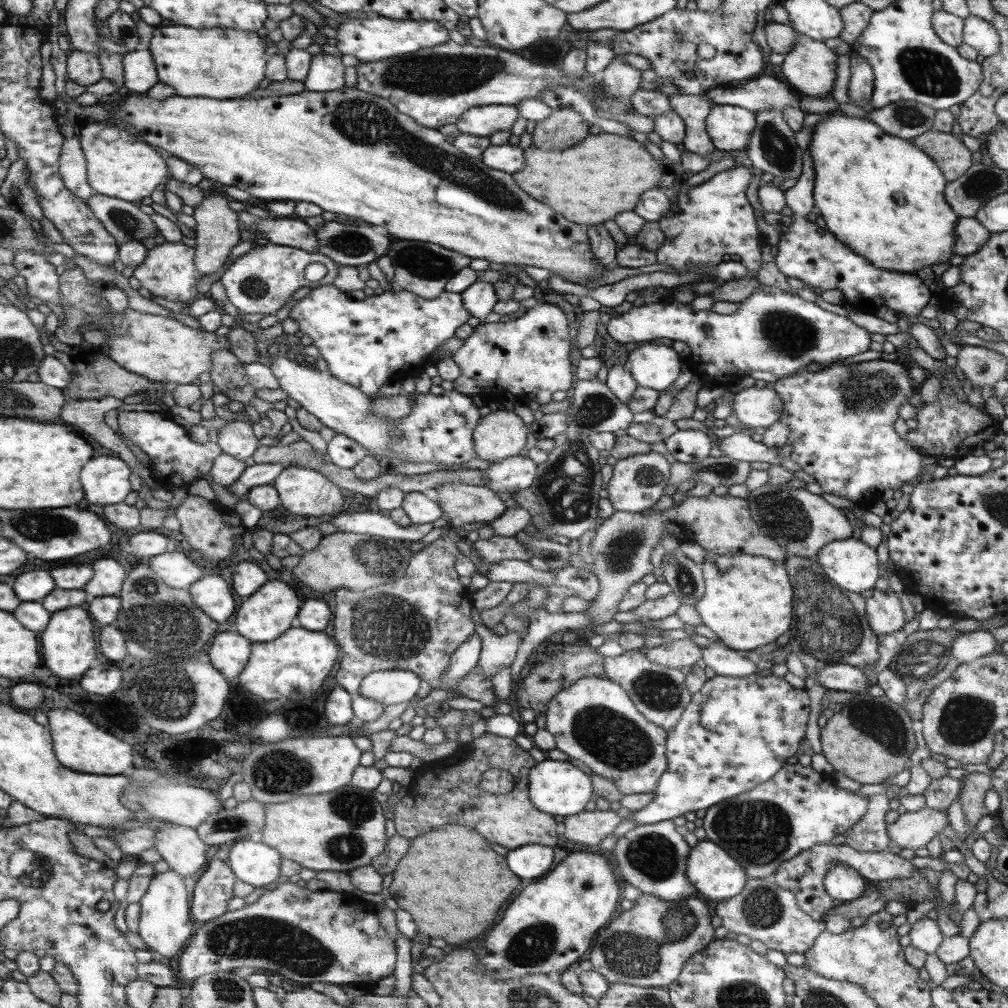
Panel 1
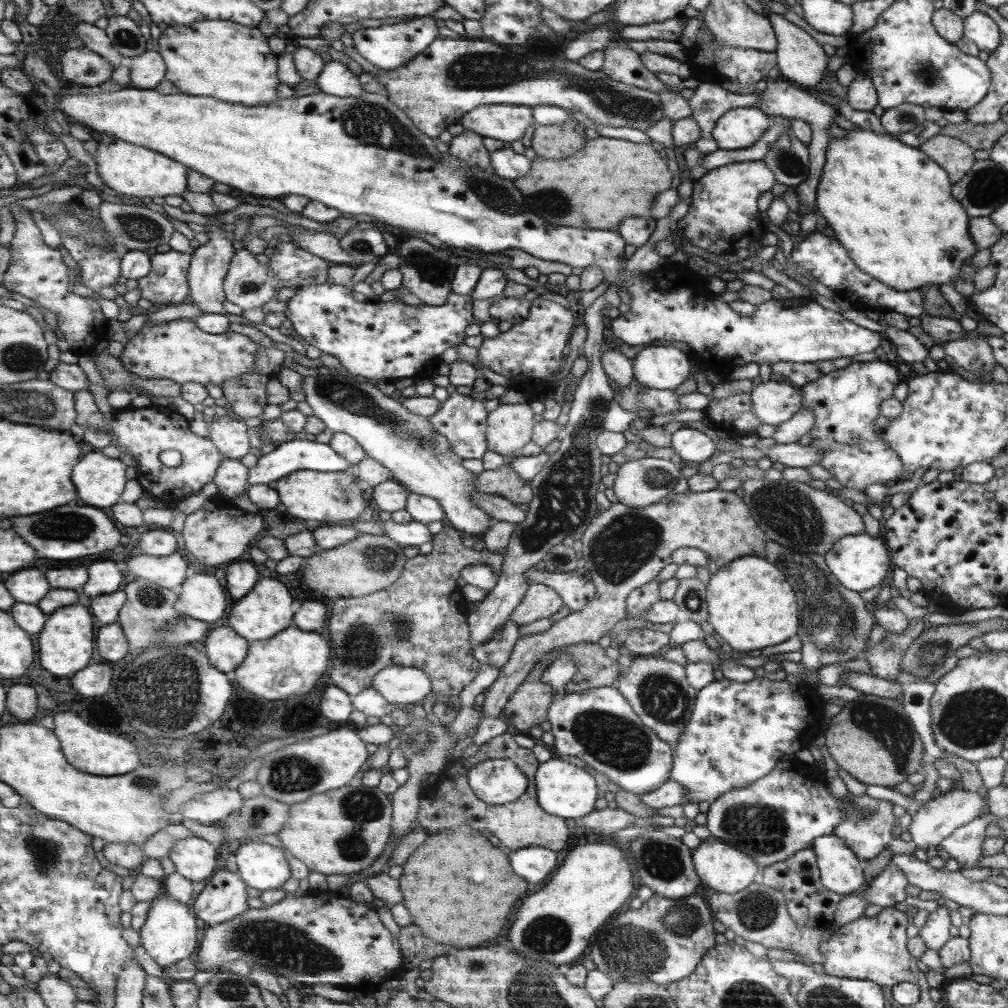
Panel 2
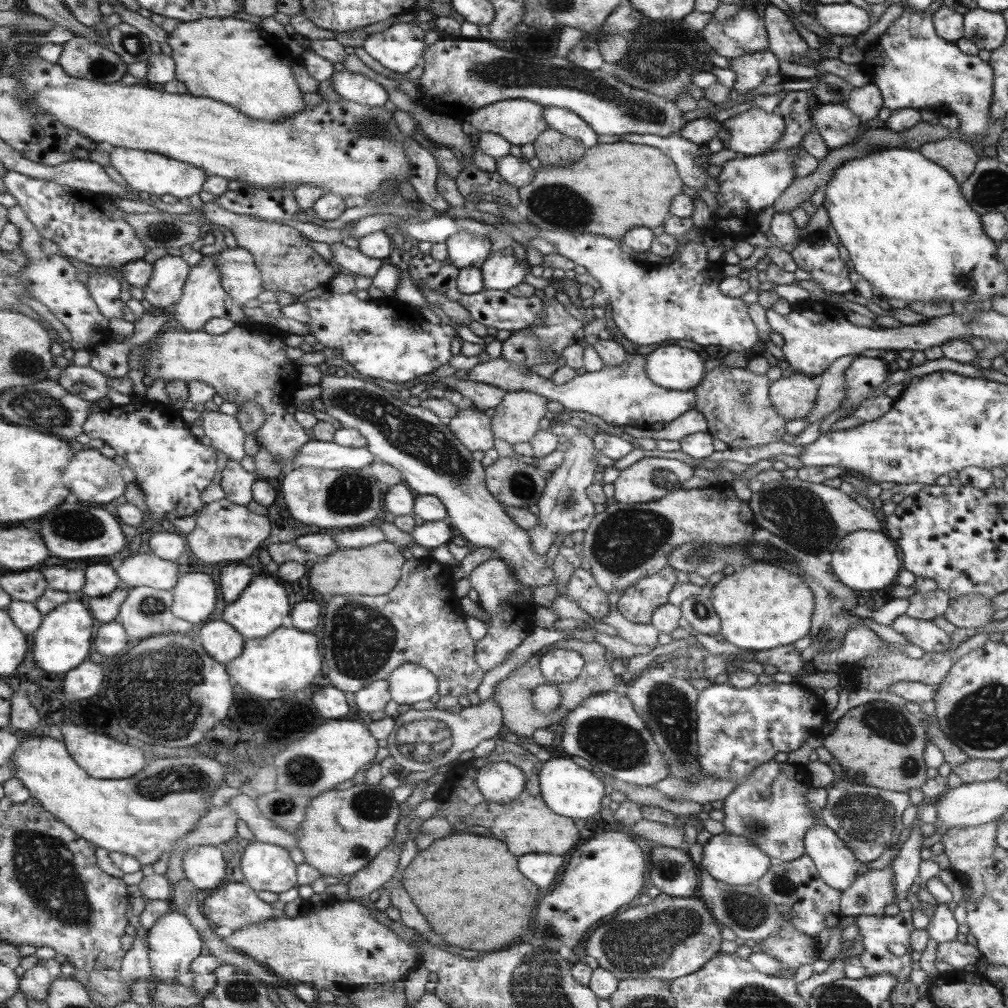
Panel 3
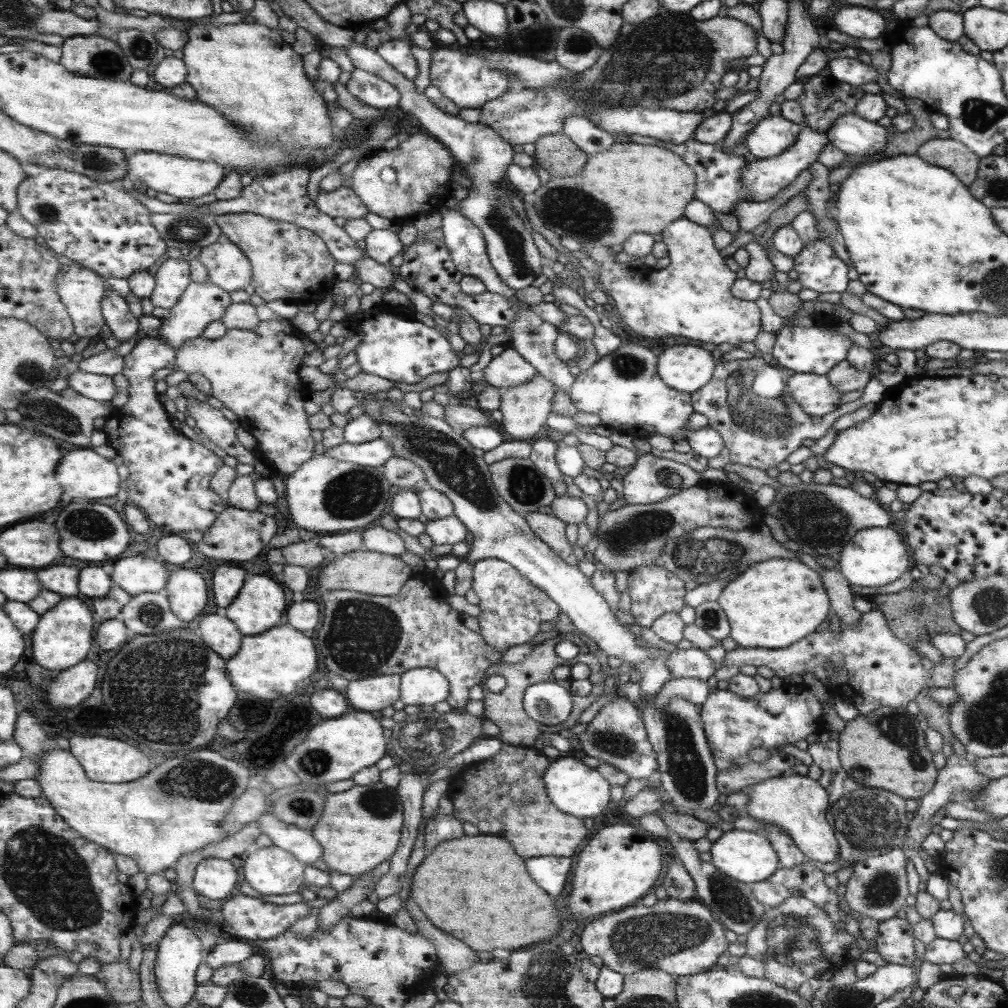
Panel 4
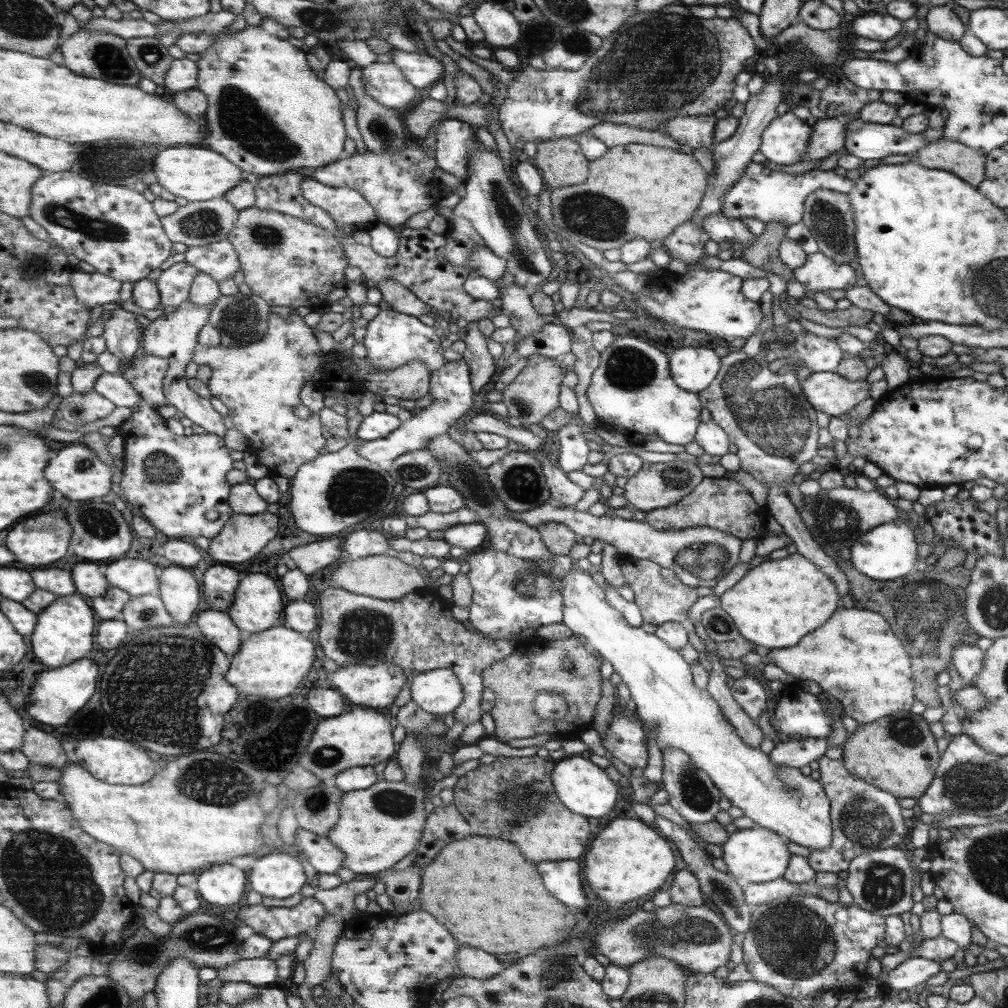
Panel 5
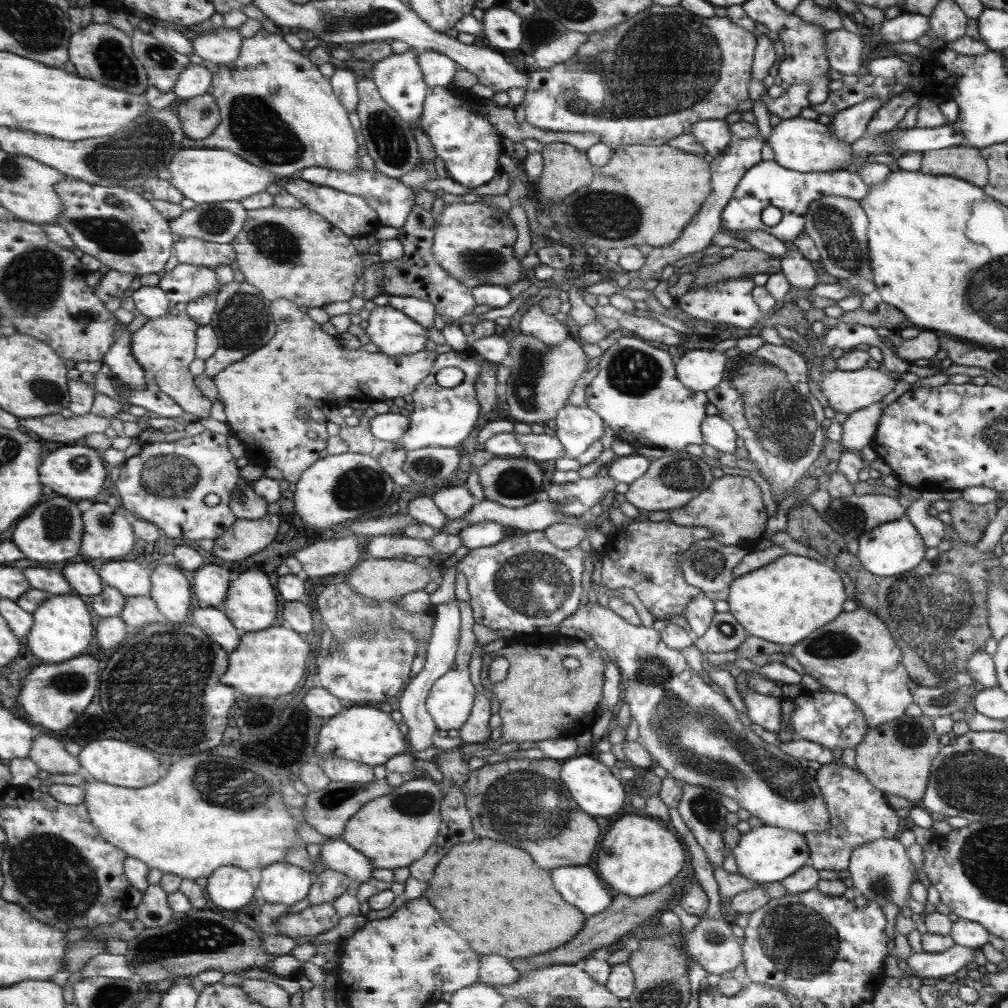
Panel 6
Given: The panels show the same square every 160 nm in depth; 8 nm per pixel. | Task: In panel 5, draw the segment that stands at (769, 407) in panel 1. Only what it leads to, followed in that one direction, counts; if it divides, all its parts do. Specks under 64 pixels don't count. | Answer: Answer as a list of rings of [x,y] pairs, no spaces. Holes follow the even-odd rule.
[[[810,373],[802,382],[803,396],[817,412],[842,418],[843,414],[868,397],[869,384],[863,380],[851,382],[831,373]]]

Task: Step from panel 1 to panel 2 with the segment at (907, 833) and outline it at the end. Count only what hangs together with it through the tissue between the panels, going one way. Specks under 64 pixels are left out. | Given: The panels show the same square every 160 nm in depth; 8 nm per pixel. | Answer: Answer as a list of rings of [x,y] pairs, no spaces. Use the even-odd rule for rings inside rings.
[[[956,787],[939,797],[932,798],[924,803],[917,812],[913,812],[906,832],[909,832],[908,836],[911,836],[911,842],[915,843],[916,848],[925,851],[929,846],[939,845],[943,839],[953,834],[954,830],[961,827],[962,824],[977,816],[982,816],[985,806],[987,806],[987,797]]]

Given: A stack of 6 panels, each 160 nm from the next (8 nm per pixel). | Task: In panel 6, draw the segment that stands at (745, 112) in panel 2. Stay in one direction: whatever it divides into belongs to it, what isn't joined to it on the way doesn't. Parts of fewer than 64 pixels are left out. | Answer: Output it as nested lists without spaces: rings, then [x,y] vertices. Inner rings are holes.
[[[795,117],[781,120],[766,139],[767,146],[773,151],[773,160],[783,168],[797,172],[829,172],[836,171],[840,164],[854,155],[850,151],[850,144],[839,142],[828,126],[819,124],[816,120],[805,120]]]

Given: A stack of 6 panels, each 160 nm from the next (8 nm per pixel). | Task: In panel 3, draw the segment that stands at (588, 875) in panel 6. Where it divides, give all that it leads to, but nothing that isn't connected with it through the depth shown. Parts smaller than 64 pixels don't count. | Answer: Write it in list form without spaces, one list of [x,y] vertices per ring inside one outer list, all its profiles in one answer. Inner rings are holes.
[[[553,854],[519,856],[519,872],[523,872],[523,876],[527,876],[527,880],[531,880],[539,888],[551,886],[561,866],[563,866],[563,856],[553,856]]]

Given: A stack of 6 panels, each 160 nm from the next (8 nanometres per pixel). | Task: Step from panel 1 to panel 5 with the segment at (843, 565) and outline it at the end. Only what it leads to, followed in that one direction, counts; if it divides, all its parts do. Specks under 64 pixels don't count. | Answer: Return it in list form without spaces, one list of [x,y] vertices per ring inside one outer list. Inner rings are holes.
[[[899,516],[889,524],[883,524],[879,527],[871,528],[871,531],[865,532],[858,542],[849,547],[851,553],[851,564],[855,566],[855,571],[871,580],[895,580],[909,574],[917,552],[915,552],[915,538],[913,538],[912,526],[905,522],[907,518]]]

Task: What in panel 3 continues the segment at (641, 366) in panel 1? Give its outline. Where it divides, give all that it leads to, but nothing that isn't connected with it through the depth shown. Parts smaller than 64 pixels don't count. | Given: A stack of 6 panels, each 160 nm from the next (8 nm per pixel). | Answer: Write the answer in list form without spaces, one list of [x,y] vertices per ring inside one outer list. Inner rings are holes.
[[[659,346],[646,355],[645,371],[653,384],[674,391],[693,390],[705,378],[699,354],[679,346]]]

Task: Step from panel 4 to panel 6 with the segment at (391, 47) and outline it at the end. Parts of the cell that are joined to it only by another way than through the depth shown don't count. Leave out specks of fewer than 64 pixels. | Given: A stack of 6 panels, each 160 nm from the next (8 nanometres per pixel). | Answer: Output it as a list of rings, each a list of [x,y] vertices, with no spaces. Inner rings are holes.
[[[433,51],[417,52],[417,65],[428,88],[447,87],[454,83],[455,63],[443,54]]]

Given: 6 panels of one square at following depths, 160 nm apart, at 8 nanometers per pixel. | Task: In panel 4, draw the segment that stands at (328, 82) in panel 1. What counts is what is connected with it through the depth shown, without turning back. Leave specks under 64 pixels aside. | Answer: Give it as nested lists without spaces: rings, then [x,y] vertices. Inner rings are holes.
[[[356,68],[346,83],[349,93],[361,102],[377,109],[395,109],[399,105],[399,90],[375,74]]]

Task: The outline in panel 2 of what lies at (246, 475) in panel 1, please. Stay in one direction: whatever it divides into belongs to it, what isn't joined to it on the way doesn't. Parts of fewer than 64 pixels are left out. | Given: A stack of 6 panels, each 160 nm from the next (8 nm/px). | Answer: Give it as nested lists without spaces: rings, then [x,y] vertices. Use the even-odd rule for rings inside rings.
[[[312,438],[293,439],[288,443],[281,443],[276,448],[269,448],[257,461],[254,467],[250,468],[248,489],[257,484],[271,484],[289,476],[297,471],[314,470],[315,472],[341,472],[346,471],[353,464],[339,456],[337,452],[329,446],[329,443],[319,443]]]

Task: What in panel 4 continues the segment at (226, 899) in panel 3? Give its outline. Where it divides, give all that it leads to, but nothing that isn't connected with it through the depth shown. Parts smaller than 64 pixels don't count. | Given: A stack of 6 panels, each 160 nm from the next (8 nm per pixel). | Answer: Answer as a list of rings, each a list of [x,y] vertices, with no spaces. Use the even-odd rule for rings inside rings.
[[[240,893],[235,896],[232,895],[231,899],[225,901],[222,906],[224,920],[235,930],[235,937],[251,940],[251,942],[272,939],[282,932],[291,930],[292,924],[305,918],[312,909],[306,903],[302,903],[302,901],[294,904],[277,905],[263,902],[260,896],[256,898],[241,895]]]

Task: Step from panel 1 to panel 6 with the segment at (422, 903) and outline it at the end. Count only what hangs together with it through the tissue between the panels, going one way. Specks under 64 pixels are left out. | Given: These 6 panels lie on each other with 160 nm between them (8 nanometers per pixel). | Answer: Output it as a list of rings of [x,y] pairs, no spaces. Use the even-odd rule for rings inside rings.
[[[475,838],[469,844],[457,844],[453,846],[443,860],[435,866],[433,878],[426,882],[425,896],[435,904],[435,910],[455,932],[463,932],[467,940],[471,940],[471,948],[479,955],[501,954],[505,958],[525,958],[531,954],[541,954],[551,948],[557,948],[565,944],[569,938],[573,938],[581,924],[583,916],[577,908],[565,904],[559,894],[551,886],[551,878],[545,870],[539,870],[529,854],[523,850],[517,850],[509,844],[487,840],[487,838]]]

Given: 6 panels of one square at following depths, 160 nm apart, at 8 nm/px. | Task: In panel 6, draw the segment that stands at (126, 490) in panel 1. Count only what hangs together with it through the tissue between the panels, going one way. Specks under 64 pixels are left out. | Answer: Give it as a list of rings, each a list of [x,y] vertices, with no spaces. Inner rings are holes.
[[[84,443],[75,446],[63,446],[55,450],[45,462],[43,462],[43,484],[51,486],[59,495],[68,497],[69,500],[90,500],[108,484],[107,464],[101,460],[101,452],[88,447]]]

